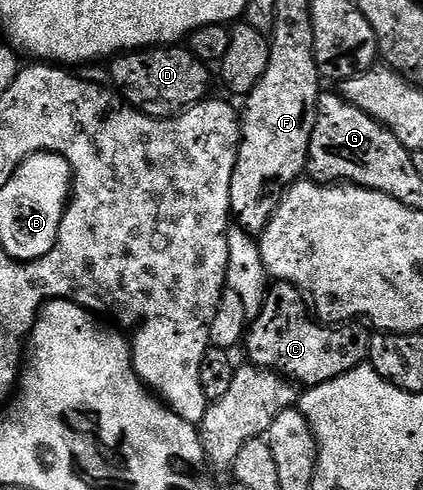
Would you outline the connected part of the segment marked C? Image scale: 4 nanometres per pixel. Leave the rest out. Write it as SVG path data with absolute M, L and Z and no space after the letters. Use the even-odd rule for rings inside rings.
M278 281L266 292L266 300L260 313L249 324L244 348L246 347L246 355L250 358L247 360L253 366L262 367L266 371L276 371L295 384L309 389L316 385L324 385L348 373L354 367L363 366L370 354L370 337L371 332L362 325L323 325L313 314L308 313L307 300L297 287Z

